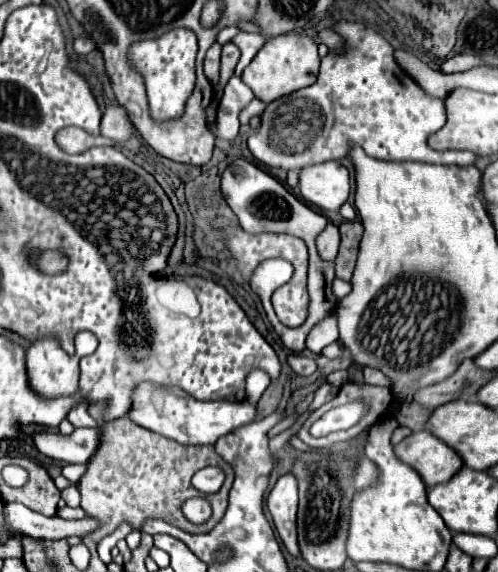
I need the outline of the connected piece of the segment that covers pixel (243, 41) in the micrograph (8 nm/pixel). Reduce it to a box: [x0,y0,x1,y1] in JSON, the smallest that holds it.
[233,33,265,75]

